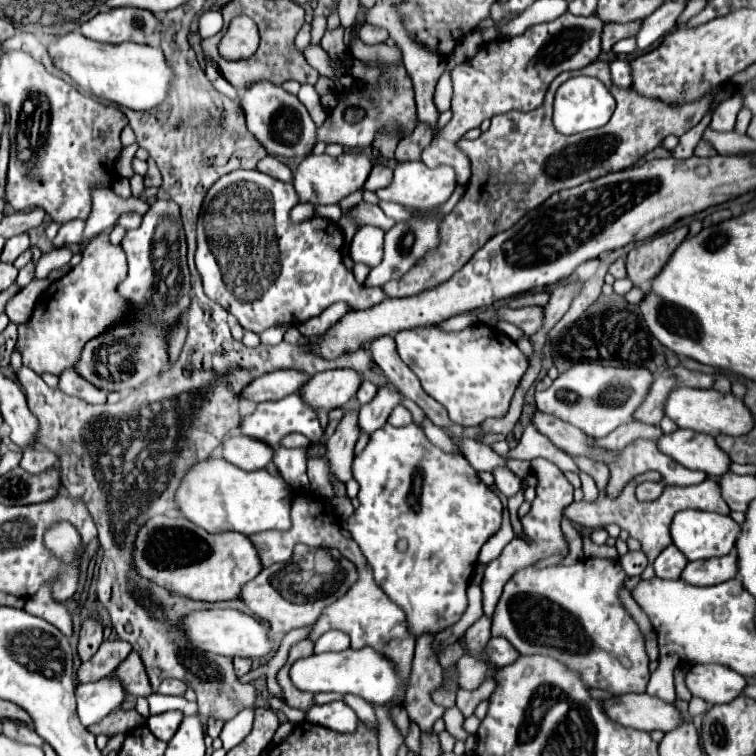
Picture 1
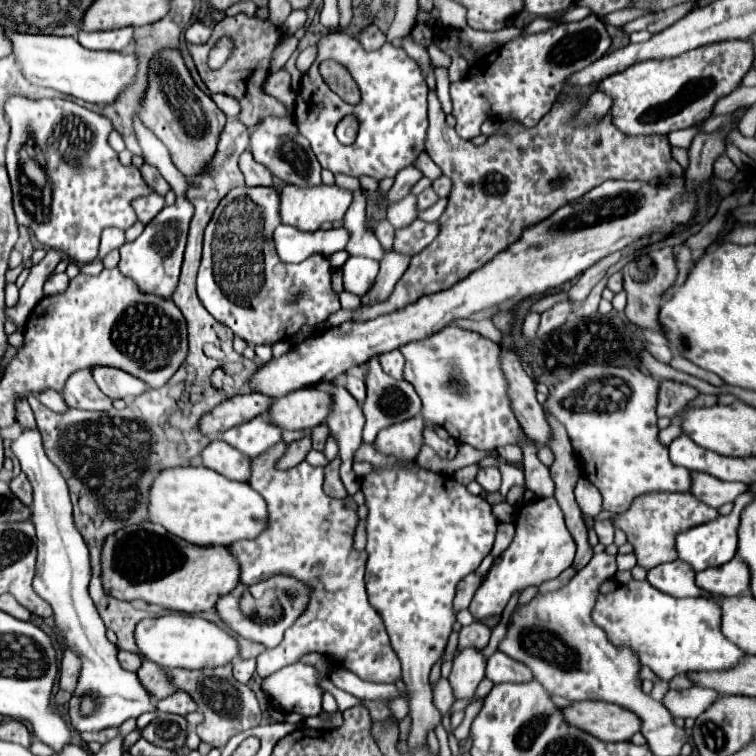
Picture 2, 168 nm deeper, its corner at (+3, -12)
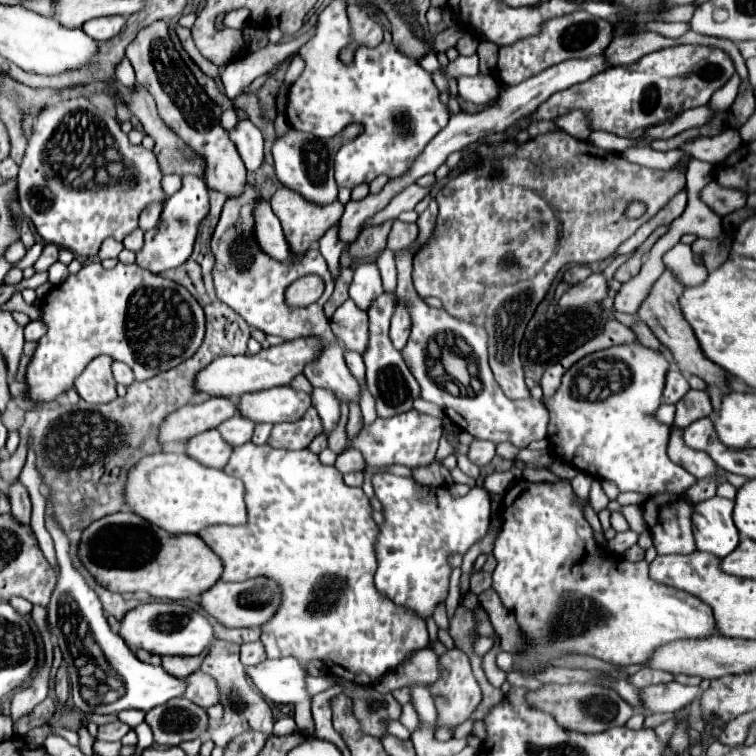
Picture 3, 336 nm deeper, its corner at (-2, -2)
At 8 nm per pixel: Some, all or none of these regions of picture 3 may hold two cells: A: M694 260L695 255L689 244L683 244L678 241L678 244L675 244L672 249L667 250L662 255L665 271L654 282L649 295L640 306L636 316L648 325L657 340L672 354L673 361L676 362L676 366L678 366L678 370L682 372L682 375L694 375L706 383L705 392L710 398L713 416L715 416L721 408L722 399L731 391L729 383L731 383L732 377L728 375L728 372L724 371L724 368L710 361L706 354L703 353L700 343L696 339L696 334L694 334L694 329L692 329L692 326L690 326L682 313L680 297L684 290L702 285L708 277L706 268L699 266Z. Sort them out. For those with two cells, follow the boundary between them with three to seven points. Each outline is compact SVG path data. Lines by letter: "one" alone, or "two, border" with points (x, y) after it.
A: two, border (665, 269), (674, 278), (685, 288)

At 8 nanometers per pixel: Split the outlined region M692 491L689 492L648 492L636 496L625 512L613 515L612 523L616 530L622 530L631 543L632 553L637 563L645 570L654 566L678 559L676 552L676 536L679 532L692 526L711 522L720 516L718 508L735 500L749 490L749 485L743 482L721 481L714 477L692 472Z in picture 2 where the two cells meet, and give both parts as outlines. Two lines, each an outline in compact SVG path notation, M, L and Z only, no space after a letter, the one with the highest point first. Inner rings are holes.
M692 472L692 494L704 504L718 509L735 500L749 490L743 482L721 481L714 477Z
M648 492L636 496L625 512L613 515L612 523L616 530L622 530L631 543L632 553L637 558L637 563L645 570L654 566L678 559L676 552L676 536L679 532L688 530L692 526L699 526L711 522L720 516L718 509L712 508L701 502L689 492Z

